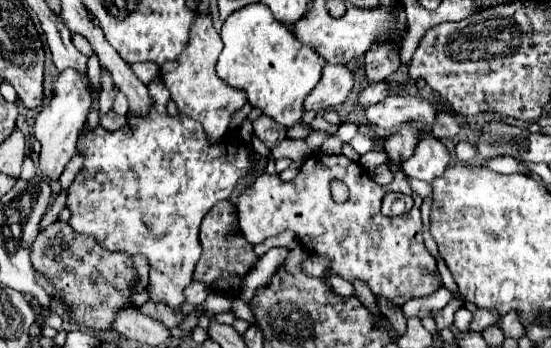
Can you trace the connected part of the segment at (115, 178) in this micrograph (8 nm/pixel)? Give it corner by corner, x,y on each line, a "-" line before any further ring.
154,80
148,84
148,88
150,96
156,100
148,116
128,116
128,124
114,134
106,132
104,128
90,132
84,126
84,132
78,140
78,150
84,152
86,160
82,172
68,188
68,208
72,210
68,224
76,232
96,238
96,242
100,242
100,246
110,252
124,252
128,256
142,254
150,264
150,282
144,288
150,294
150,300
158,300
176,308
184,302
182,290
192,282
192,272
202,252
198,240
202,218
216,202
230,198
240,178
252,174
252,170
256,170
256,174
264,172
268,160
242,142
234,132
226,134
220,142
210,144
200,122
188,116
168,116
164,106
168,96
162,96
162,92
166,92
162,82

